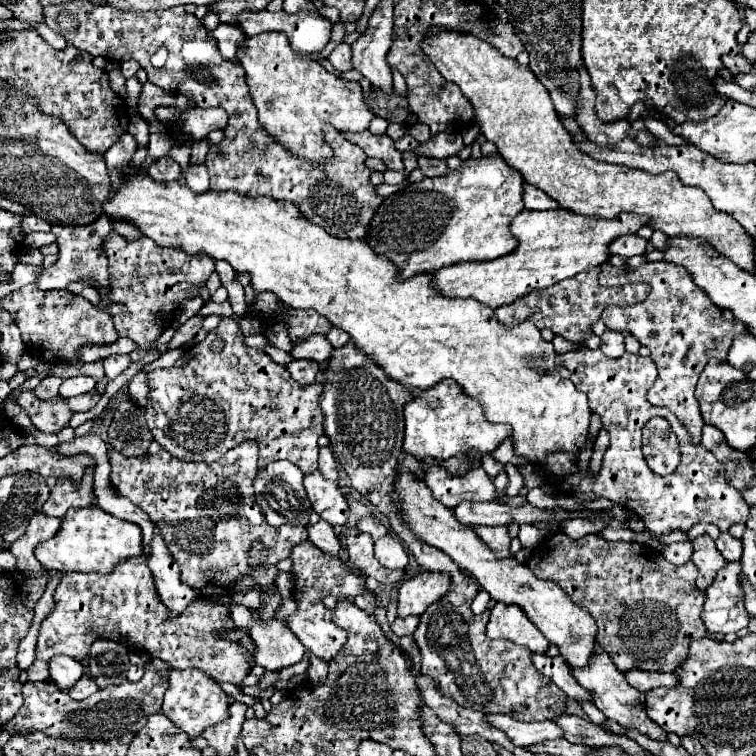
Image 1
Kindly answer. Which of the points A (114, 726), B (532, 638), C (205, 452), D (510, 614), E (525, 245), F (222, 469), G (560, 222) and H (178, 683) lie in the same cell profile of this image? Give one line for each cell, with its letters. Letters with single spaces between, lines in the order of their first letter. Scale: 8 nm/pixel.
A
B D
C
E G
F
H

